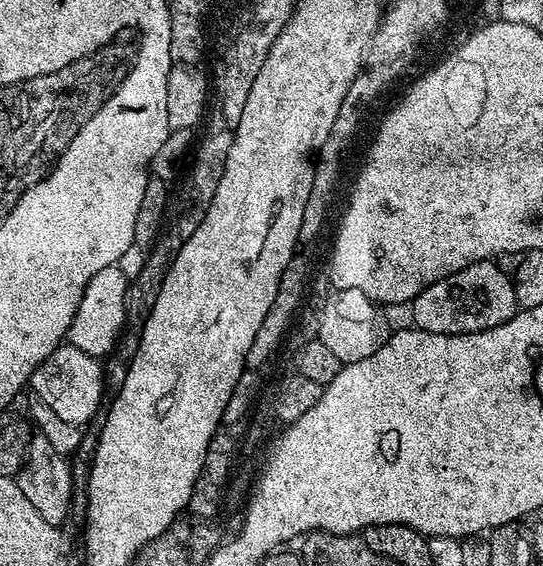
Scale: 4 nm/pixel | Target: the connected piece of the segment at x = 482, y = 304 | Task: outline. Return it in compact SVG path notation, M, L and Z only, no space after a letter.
M487 261L470 264L469 268L475 269L475 277L471 277L471 273L463 277L462 269L412 298L412 322L416 328L433 334L475 334L504 325L518 312L514 282L508 274L501 272L496 262L491 266L491 277L495 277L495 281L487 281Z

